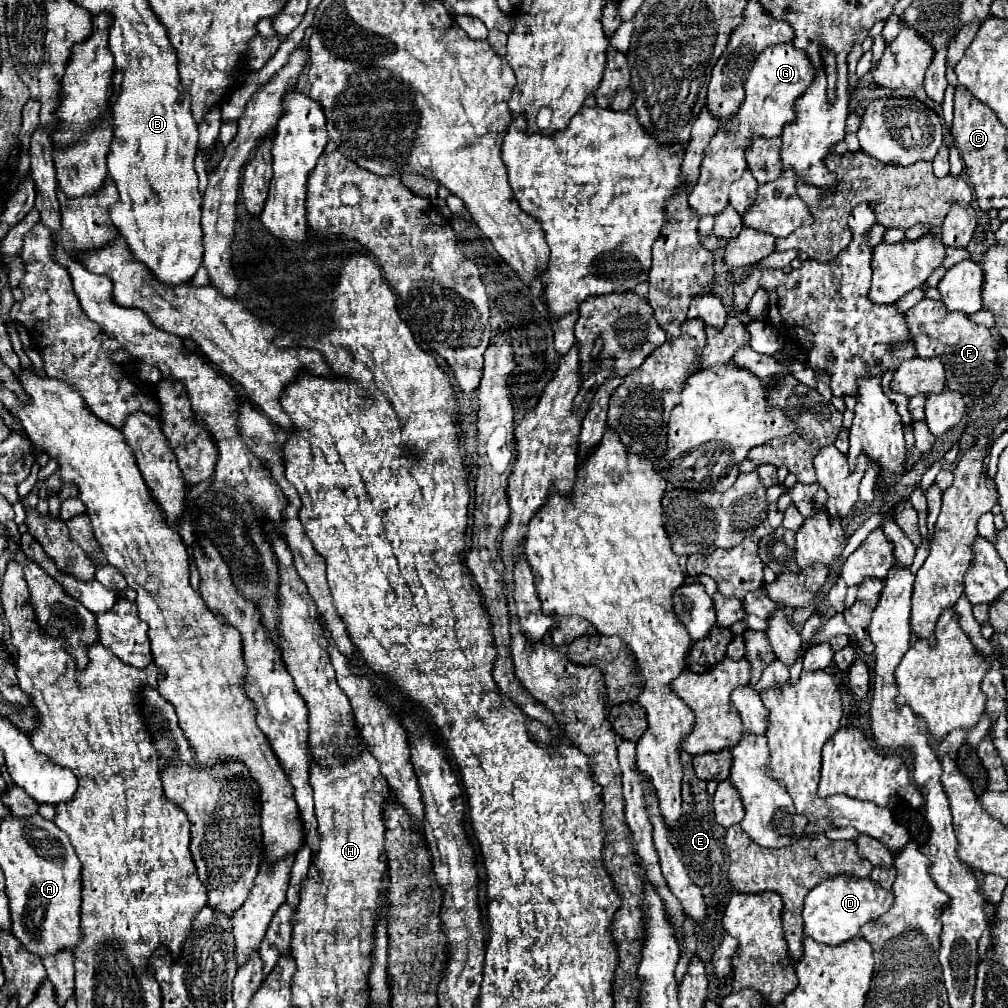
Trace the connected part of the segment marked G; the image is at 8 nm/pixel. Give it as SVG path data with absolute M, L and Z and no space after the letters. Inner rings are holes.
M773 45L765 49L753 63L753 69L745 83L747 99L741 105L739 113L733 117L733 121L747 123L753 137L767 137L767 139L781 137L783 127L797 117L795 111L797 97L801 97L801 93L809 89L815 75L817 71L813 69L809 55L793 49L793 45Z

